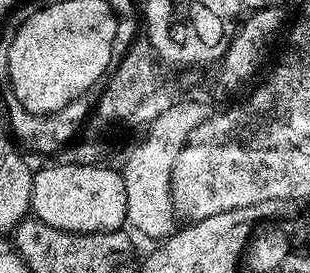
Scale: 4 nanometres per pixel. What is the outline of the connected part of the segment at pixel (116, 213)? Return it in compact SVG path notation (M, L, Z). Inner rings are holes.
M64 162L33 175L31 212L34 219L62 232L118 232L128 223L122 171Z

